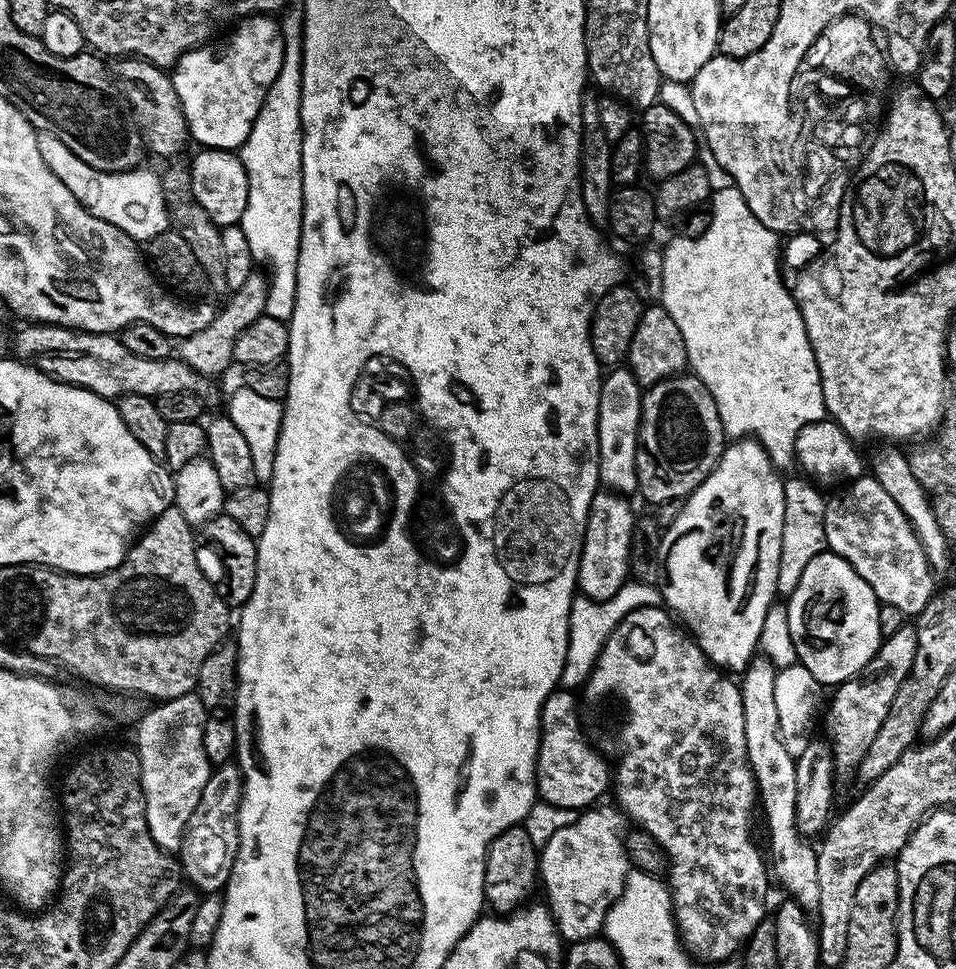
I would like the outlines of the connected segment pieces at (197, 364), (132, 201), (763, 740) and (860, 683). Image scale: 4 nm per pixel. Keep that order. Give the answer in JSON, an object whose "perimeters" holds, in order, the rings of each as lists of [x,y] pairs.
{"perimeters":[[[[253,274],[246,278],[243,286],[231,289],[228,301],[217,311],[216,316],[206,326],[206,330],[198,330],[198,334],[190,334],[183,337],[178,344],[178,359],[186,362],[198,374],[209,378],[217,378],[228,367],[233,367],[234,361],[232,354],[234,352],[235,339],[259,316],[265,315],[264,307],[268,297],[268,278],[264,274]]],[[[37,132],[38,150],[42,150],[42,162],[58,174],[62,186],[78,198],[78,202],[90,214],[102,218],[102,222],[110,222],[118,230],[122,230],[137,242],[146,242],[158,234],[169,231],[168,206],[164,202],[164,191],[160,185],[160,177],[154,171],[137,166],[129,172],[103,172],[94,170],[94,166],[86,166],[62,138],[54,138],[49,132]]],[[[757,654],[752,657],[752,661],[750,661],[747,668],[744,669],[742,679],[739,681],[740,693],[742,694],[742,706],[744,707],[744,717],[746,718],[746,750],[748,751],[748,764],[752,768],[752,773],[756,779],[758,796],[761,800],[762,808],[764,804],[764,812],[768,818],[768,844],[772,847],[773,858],[776,859],[774,862],[771,861],[770,864],[771,875],[774,877],[775,883],[777,880],[777,882],[780,883],[786,891],[788,891],[787,895],[791,897],[791,899],[795,900],[797,904],[801,904],[801,906],[803,906],[806,910],[816,910],[819,909],[820,906],[820,894],[818,892],[818,858],[816,857],[817,849],[813,847],[813,845],[812,848],[808,845],[811,843],[809,843],[804,835],[801,834],[798,830],[798,826],[796,825],[796,815],[794,814],[794,770],[796,769],[796,758],[790,756],[790,753],[783,745],[783,740],[779,734],[778,713],[777,707],[774,704],[774,682],[777,671],[777,667],[771,663],[767,656]]],[[[906,622],[897,633],[881,641],[874,659],[861,675],[844,681],[833,691],[835,694],[828,710],[827,735],[832,745],[832,756],[836,759],[837,777],[844,778],[851,772],[853,775],[854,770],[859,769],[862,758],[866,758],[866,750],[870,750],[878,730],[882,730],[899,686],[909,676],[916,650],[917,630],[915,625]]]]}

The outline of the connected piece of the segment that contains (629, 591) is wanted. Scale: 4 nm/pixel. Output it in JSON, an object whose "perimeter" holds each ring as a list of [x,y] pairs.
{"perimeter":[[[632,578],[623,584],[609,600],[591,600],[583,594],[572,597],[570,606],[570,622],[568,623],[568,645],[566,646],[566,662],[562,666],[559,687],[564,690],[576,690],[583,685],[592,673],[598,654],[610,638],[614,626],[626,618],[635,608],[655,608],[661,603],[660,589],[656,584],[641,584],[639,580]]]}

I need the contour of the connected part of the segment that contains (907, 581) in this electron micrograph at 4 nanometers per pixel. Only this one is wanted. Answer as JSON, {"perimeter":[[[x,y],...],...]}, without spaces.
{"perimeter":[[[864,474],[845,488],[841,495],[830,496],[825,506],[829,551],[850,562],[880,603],[896,606],[906,616],[919,615],[935,595],[936,576],[912,523],[874,476]]]}

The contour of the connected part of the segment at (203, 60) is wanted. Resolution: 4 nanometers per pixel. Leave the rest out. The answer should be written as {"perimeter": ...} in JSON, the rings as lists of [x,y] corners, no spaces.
{"perimeter":[[[271,15],[245,16],[227,36],[228,40],[217,39],[191,48],[170,72],[178,102],[182,102],[186,114],[189,137],[195,143],[197,140],[201,149],[240,149],[254,126],[254,118],[258,118],[268,87],[282,70],[284,36]]]}

